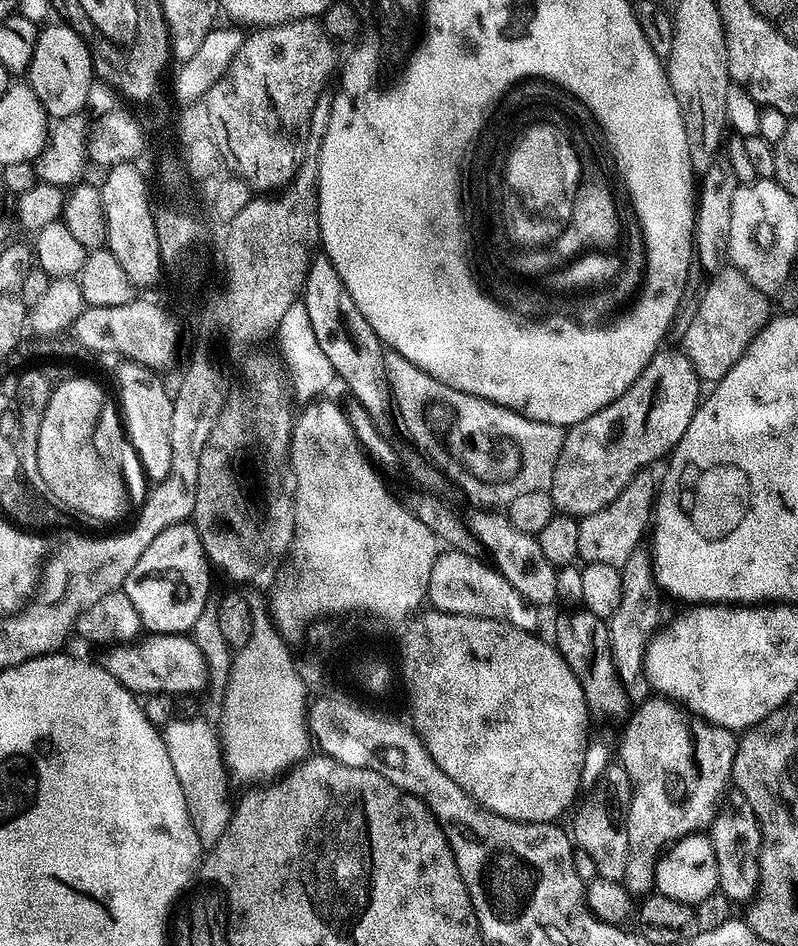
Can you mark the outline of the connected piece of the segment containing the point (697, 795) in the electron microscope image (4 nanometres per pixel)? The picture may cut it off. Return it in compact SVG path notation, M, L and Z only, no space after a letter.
M664 698L652 699L656 700L646 701L636 713L631 713L633 716L624 730L620 752L618 748L619 763L623 764L628 781L632 783L626 815L623 817L624 829L628 835L628 857L622 883L636 898L653 891L656 861L669 844L681 840L683 836L694 836L711 829L718 805L730 788L737 742L737 737L729 728L719 728L709 720L693 716L675 702Z

